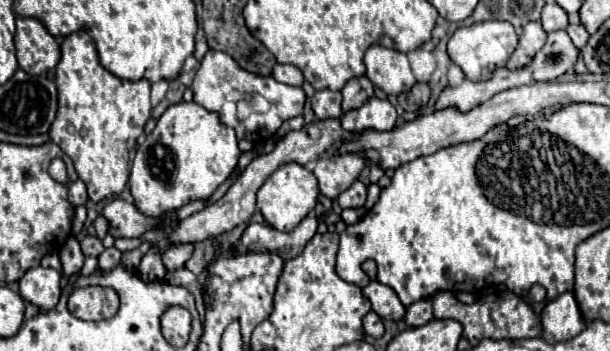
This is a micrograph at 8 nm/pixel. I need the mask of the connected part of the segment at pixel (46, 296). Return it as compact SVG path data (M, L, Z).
M35 267L35 269L29 269L19 279L19 291L25 301L37 305L43 311L49 311L59 303L59 297L61 297L59 281L61 281L59 271Z

